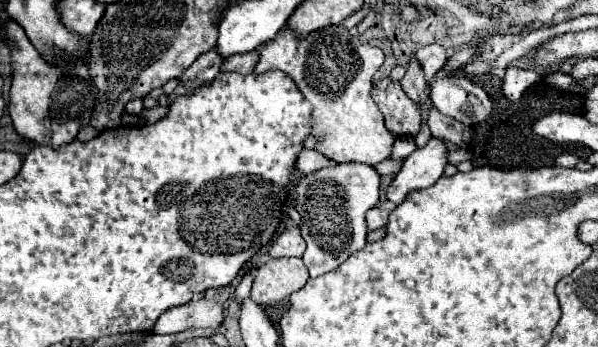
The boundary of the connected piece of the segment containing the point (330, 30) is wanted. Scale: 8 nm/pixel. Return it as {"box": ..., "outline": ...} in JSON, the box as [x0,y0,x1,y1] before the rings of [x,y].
{"box":[255,25,397,165],"outline":[[[331,25],[305,39],[297,39],[293,31],[281,29],[259,53],[261,57],[255,67],[257,75],[273,69],[283,71],[313,105],[311,135],[319,139],[315,151],[337,163],[361,161],[367,165],[377,165],[391,155],[397,137],[385,127],[383,115],[371,97],[373,75],[383,63],[383,51],[379,47],[363,43],[343,25]]]}

